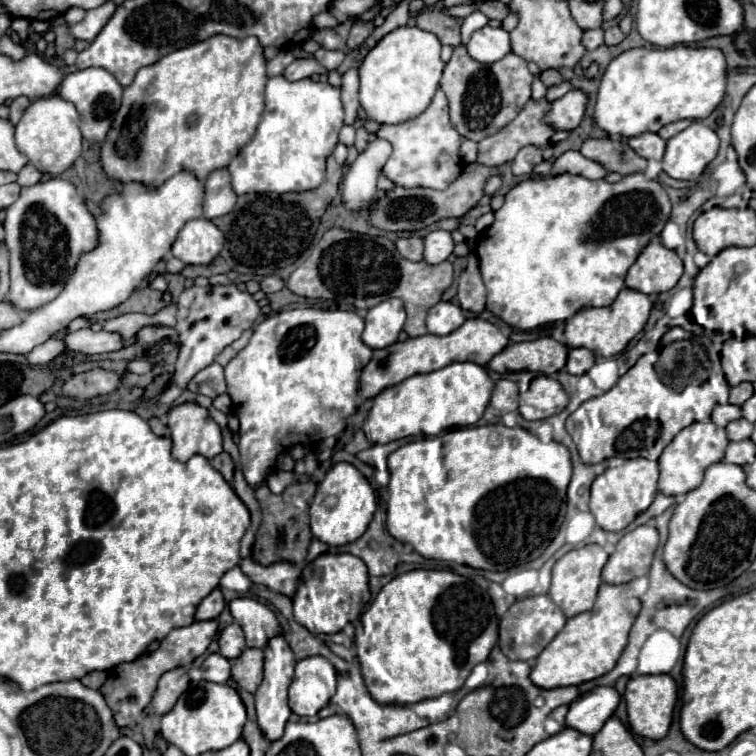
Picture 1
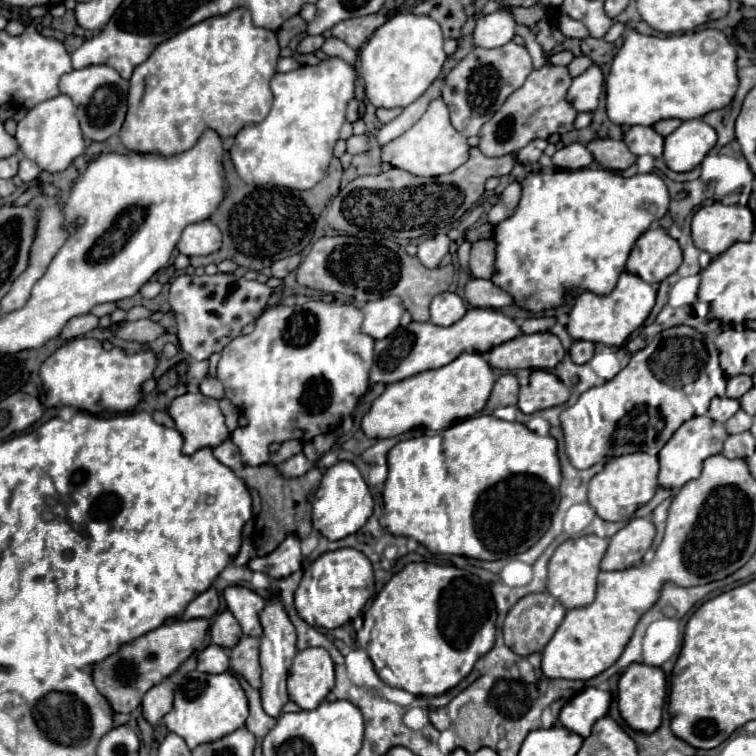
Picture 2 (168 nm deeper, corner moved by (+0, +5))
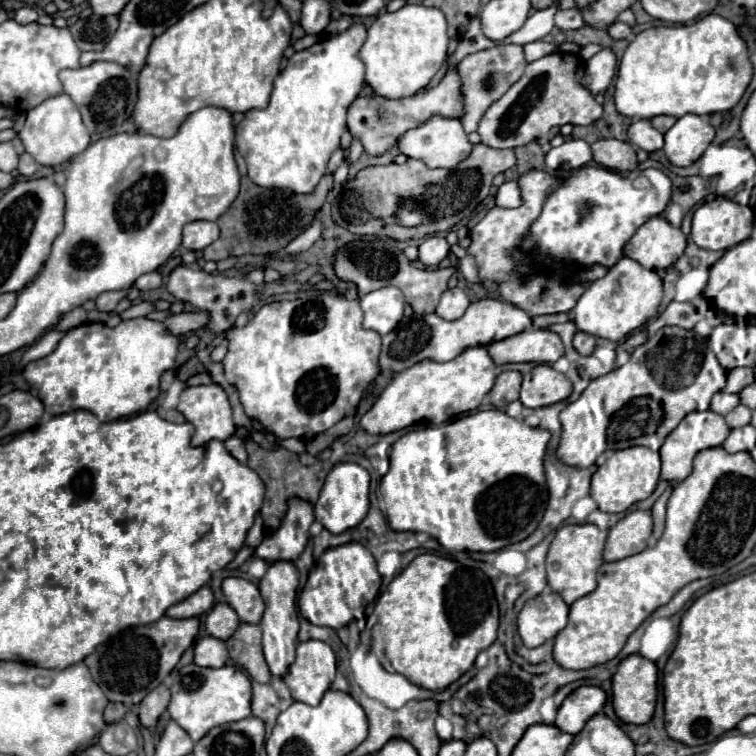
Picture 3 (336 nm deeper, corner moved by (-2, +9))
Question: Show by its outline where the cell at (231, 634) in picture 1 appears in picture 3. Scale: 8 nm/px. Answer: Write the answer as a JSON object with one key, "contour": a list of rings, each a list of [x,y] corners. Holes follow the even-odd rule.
{"contour":[[[216,604],[206,616],[206,632],[220,640],[228,640],[228,636],[232,636],[238,626],[240,620],[228,604]]]}

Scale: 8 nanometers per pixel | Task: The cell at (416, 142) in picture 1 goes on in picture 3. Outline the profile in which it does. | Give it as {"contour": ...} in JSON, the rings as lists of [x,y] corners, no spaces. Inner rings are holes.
{"contour":[[[432,116],[432,120],[426,120],[418,128],[404,132],[404,136],[398,140],[398,150],[408,158],[422,160],[428,168],[454,168],[472,152],[472,144],[468,142],[468,134],[458,118]]]}

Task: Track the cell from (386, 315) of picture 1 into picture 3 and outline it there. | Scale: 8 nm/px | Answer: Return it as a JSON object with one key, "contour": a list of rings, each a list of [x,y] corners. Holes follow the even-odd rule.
{"contour":[[[388,286],[360,298],[360,306],[364,310],[364,328],[384,336],[402,320],[404,296],[396,286]]]}

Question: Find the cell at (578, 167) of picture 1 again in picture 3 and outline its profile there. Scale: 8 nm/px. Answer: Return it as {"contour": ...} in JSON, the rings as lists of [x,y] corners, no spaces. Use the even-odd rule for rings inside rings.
{"contour":[[[568,140],[546,154],[548,170],[576,170],[592,160],[590,144],[584,140]]]}

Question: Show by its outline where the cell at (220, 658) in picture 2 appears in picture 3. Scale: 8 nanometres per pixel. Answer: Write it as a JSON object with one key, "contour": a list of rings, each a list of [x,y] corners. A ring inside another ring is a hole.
{"contour":[[[204,636],[194,646],[194,664],[206,666],[206,668],[222,668],[228,660],[228,648],[222,640],[216,640],[214,636]]]}

